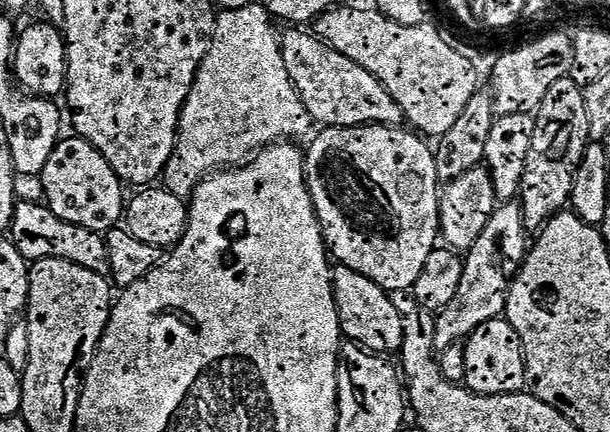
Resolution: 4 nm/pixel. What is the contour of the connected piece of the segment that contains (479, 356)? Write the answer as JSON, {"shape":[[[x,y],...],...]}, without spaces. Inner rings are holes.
{"shape":[[[492,318],[487,324],[479,324],[475,332],[464,339],[465,348],[465,380],[464,387],[473,394],[519,394],[526,389],[525,353],[519,340],[519,332],[508,318]]]}

